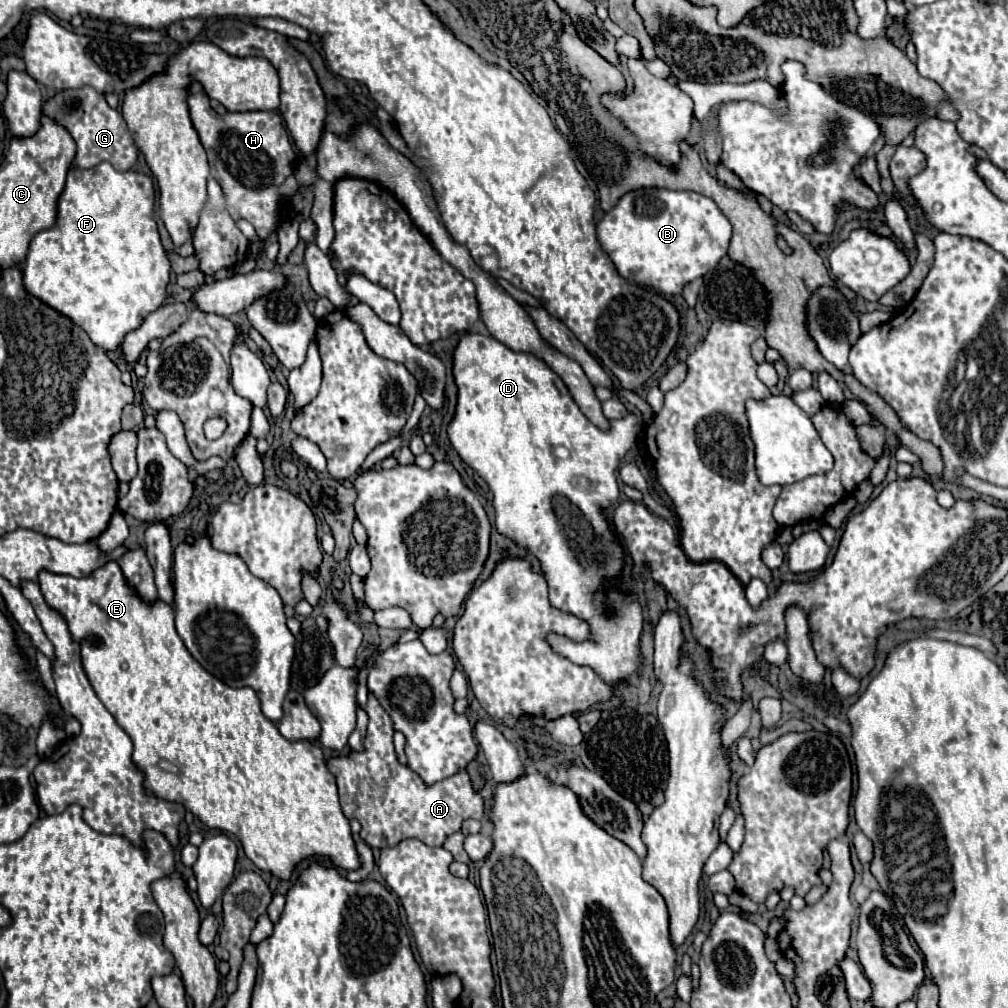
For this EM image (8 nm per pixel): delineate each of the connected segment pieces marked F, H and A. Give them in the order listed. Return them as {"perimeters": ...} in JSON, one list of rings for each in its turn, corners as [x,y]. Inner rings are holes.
{"perimeters":[[[[110,163],[92,169],[68,171],[64,191],[58,199],[58,217],[52,229],[40,231],[32,243],[22,269],[24,289],[48,307],[72,319],[88,333],[94,345],[114,351],[124,337],[144,323],[144,317],[156,311],[166,299],[170,261],[160,243],[154,221],[154,183],[144,173],[116,171]]],[[[198,81],[188,85],[188,111],[192,125],[200,137],[200,143],[208,155],[212,177],[220,183],[226,197],[226,209],[234,221],[250,221],[258,235],[268,241],[278,229],[280,221],[288,215],[278,215],[282,195],[278,187],[294,171],[294,147],[290,135],[282,123],[282,117],[274,111],[250,111],[250,113],[224,113],[218,115],[208,105],[208,95]]],[[[368,693],[366,713],[370,723],[364,751],[350,751],[348,757],[332,757],[328,761],[328,769],[336,775],[344,815],[362,823],[360,837],[370,847],[392,847],[410,837],[436,847],[442,845],[448,835],[460,831],[464,819],[482,819],[484,799],[474,791],[466,771],[426,787],[408,765],[398,763],[392,743],[392,721],[372,693]]]]}

